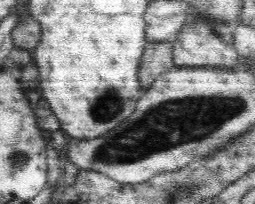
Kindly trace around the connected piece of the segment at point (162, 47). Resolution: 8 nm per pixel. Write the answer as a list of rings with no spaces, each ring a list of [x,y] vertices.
[[[171,40],[148,42],[137,71],[137,78],[142,91],[148,89],[160,74],[169,72],[174,67],[176,65],[173,62]]]

